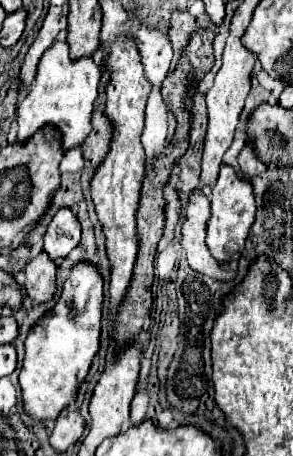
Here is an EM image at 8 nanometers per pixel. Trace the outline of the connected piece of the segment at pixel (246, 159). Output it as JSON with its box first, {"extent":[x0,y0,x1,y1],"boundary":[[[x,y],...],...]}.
{"extent":[238,146,266,178],"boundary":[[[244,146],[244,150],[242,150],[240,156],[238,156],[238,164],[240,164],[242,174],[248,176],[248,178],[252,178],[252,176],[256,176],[256,174],[262,174],[262,172],[266,170],[266,166],[254,156],[254,152],[252,152],[250,146]]]}

